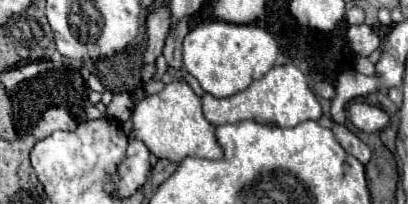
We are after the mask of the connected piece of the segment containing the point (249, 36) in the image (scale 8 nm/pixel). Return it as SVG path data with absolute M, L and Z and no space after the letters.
M210 21L194 27L184 37L184 67L200 81L202 89L214 97L230 97L246 89L252 81L262 79L274 65L276 53L276 39L258 25L230 25L224 21Z

